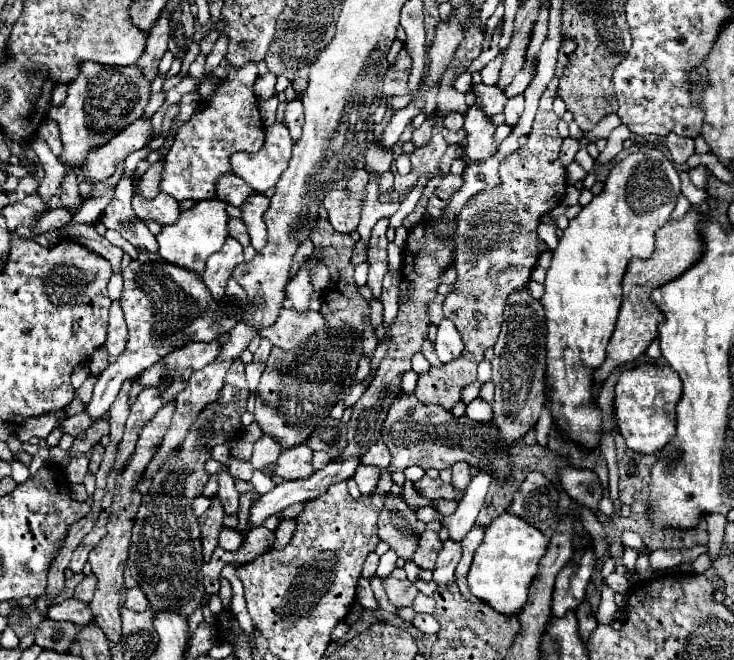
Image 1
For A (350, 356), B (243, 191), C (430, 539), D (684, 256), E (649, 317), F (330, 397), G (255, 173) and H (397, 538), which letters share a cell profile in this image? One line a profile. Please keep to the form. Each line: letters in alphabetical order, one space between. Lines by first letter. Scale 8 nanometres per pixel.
A F
B
C
D E
G
H

